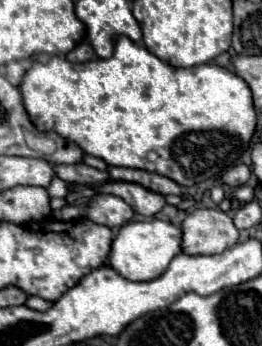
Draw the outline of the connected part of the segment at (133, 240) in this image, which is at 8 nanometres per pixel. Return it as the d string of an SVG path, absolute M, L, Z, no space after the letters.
M150 219L150 221L134 221L126 223L116 239L112 241L110 251L110 267L114 267L122 277L130 281L152 281L160 277L168 263L182 251L182 229L162 221L162 219Z

